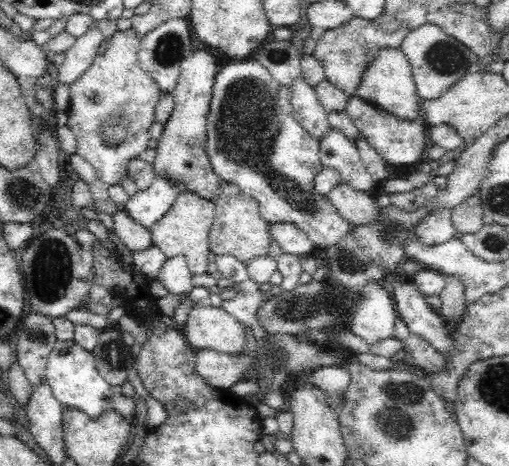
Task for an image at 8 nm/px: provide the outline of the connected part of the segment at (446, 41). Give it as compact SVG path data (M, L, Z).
M430 23L420 25L407 33L400 49L410 63L411 78L414 79L417 95L424 100L434 100L444 89L460 80L472 70L475 59L472 51L462 41L446 34L440 25Z

